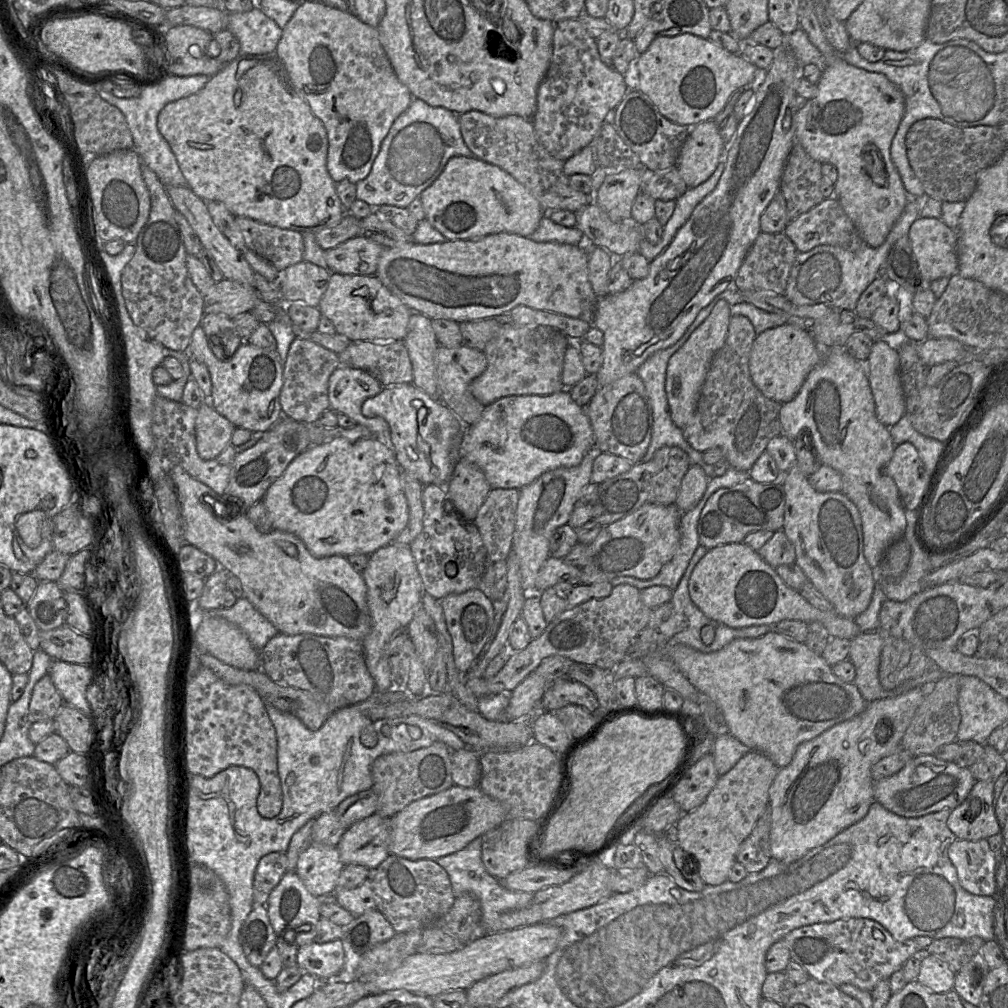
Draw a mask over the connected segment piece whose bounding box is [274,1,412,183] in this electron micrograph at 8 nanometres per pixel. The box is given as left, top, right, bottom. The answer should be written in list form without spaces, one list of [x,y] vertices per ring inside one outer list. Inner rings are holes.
[[[306,1],[299,4],[297,10],[282,29],[282,37],[275,50],[275,56],[284,65],[287,74],[298,92],[308,103],[312,113],[323,123],[328,137],[327,170],[337,183],[342,180],[358,182],[368,176],[372,164],[380,150],[383,139],[388,134],[393,122],[410,106],[412,94],[409,89],[397,78],[390,61],[380,43],[377,27],[372,27],[360,21],[354,14],[341,11],[325,5],[319,1]]]

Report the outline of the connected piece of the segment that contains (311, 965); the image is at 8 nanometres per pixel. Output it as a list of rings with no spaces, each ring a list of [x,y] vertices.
[[[342,940],[298,947],[297,965],[304,973],[315,976],[320,982],[337,977],[345,966],[346,954]]]

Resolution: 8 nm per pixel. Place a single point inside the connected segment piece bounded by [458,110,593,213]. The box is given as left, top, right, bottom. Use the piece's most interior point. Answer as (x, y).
(510, 142)

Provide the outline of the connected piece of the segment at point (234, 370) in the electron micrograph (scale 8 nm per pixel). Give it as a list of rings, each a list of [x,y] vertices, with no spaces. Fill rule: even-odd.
[[[197,326],[191,336],[188,354],[203,363],[210,374],[212,392],[209,402],[236,428],[265,433],[282,418],[280,393],[283,387],[283,367],[277,351],[244,342],[228,361],[219,360],[212,352],[202,327]]]

